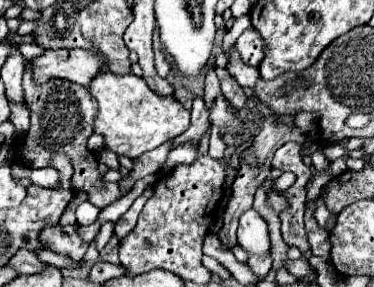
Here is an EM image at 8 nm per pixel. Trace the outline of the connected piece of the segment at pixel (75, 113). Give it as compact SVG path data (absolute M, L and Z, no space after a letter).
M28 66L22 80L22 90L24 90L26 106L30 108L30 128L22 140L20 164L26 168L46 168L52 154L62 152L74 164L72 184L76 190L90 192L90 202L98 208L116 202L120 198L118 184L106 184L104 190L100 188L98 160L86 148L86 142L94 132L92 128L94 128L94 114L96 114L96 102L94 98L90 98L90 94L86 94L86 88L74 86L72 82L48 82L46 86L34 86L34 80L30 78L30 66Z

